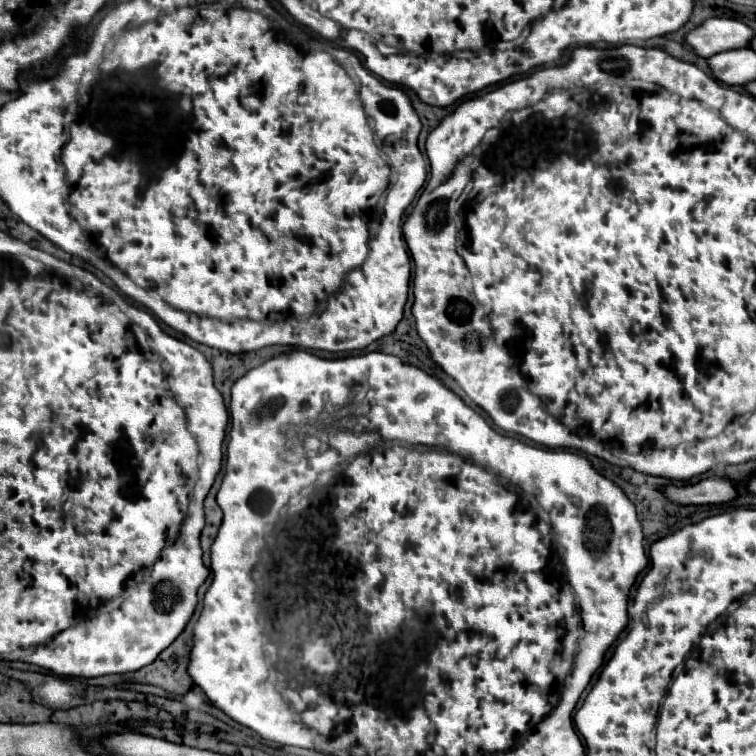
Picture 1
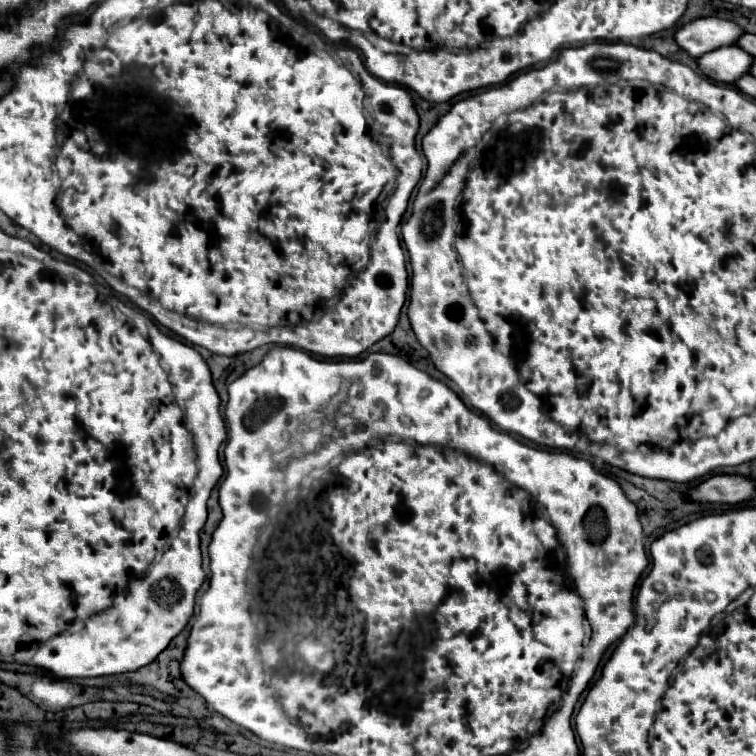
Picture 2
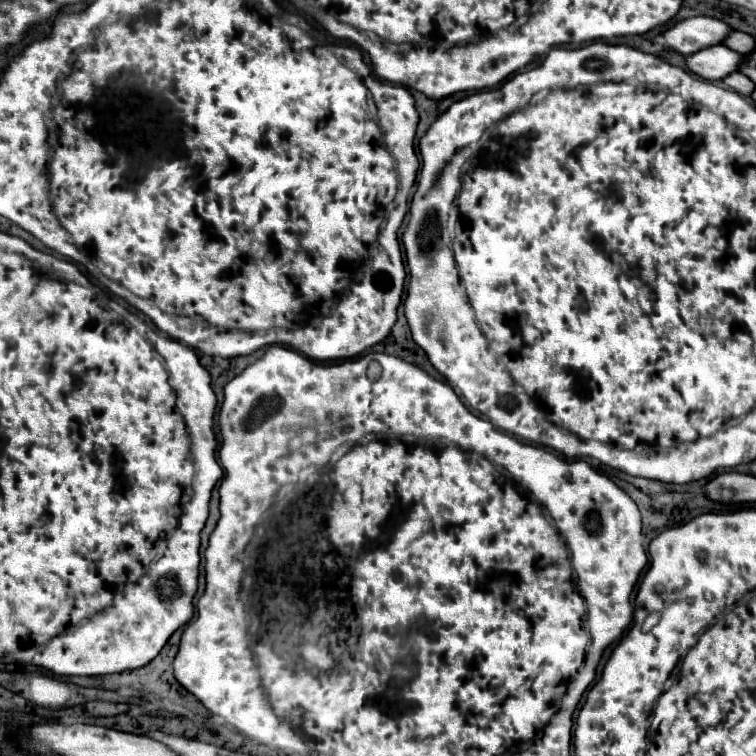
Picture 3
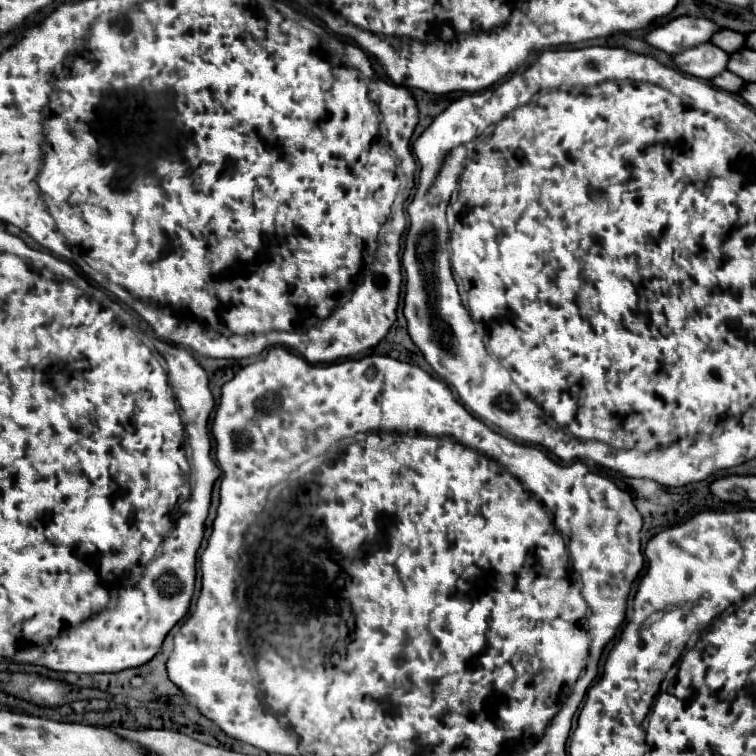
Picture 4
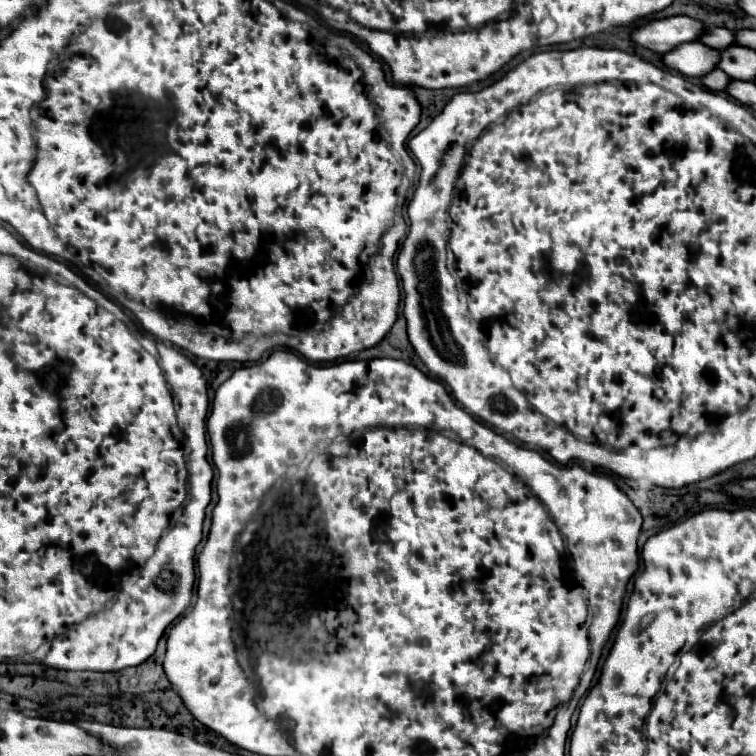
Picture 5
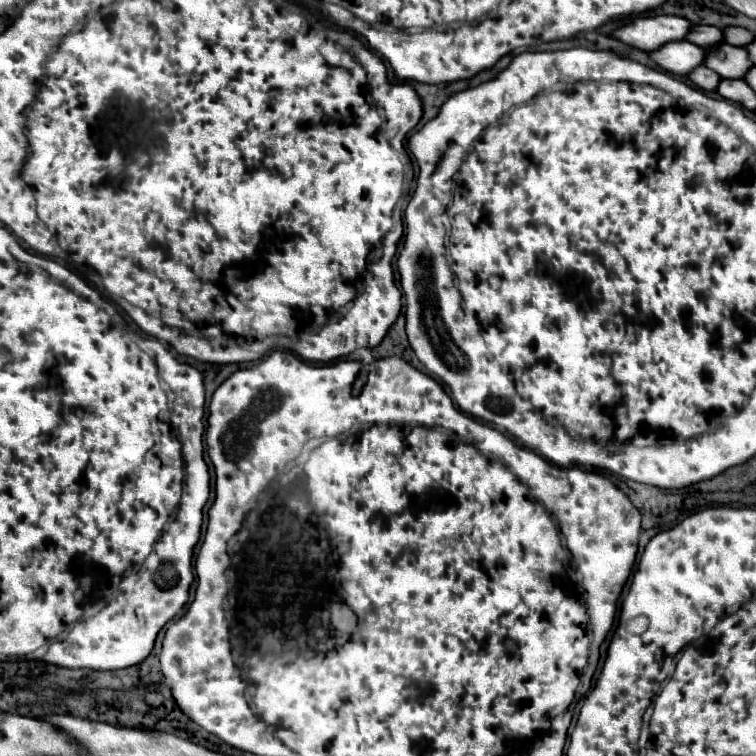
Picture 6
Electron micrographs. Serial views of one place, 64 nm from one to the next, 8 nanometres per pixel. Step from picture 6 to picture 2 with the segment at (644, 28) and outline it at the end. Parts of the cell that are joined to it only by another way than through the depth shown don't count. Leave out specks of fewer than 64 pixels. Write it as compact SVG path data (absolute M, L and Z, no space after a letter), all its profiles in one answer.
M698 18L688 22L676 32L676 42L690 56L700 58L722 46L734 46L734 40L742 36L742 28L736 22L722 18Z

